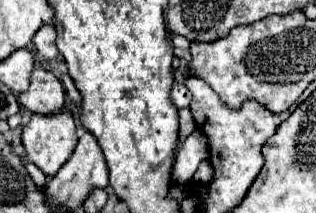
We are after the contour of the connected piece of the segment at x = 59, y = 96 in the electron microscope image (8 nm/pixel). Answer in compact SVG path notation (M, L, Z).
M35 67L31 73L31 85L19 95L19 103L31 113L55 113L65 103L65 89L53 73L43 67Z

